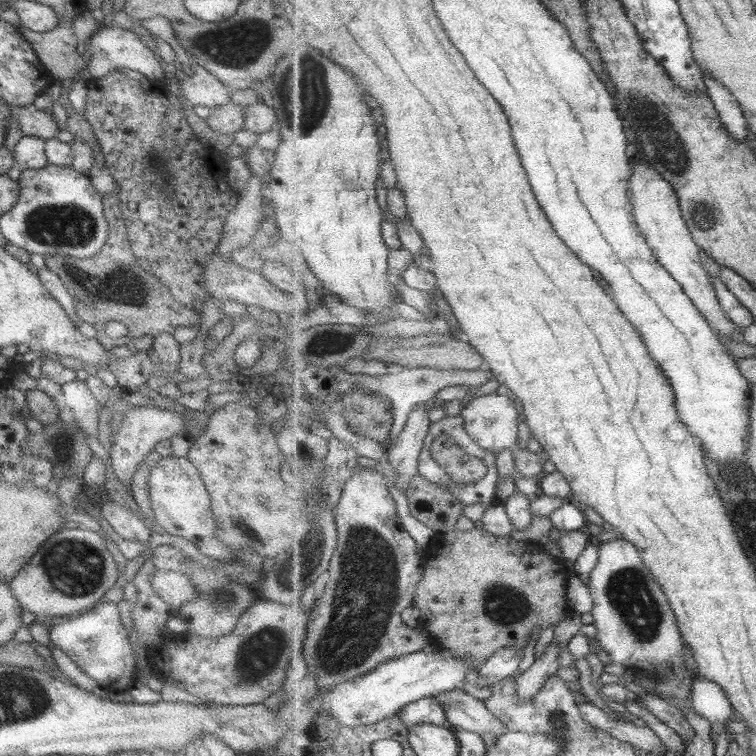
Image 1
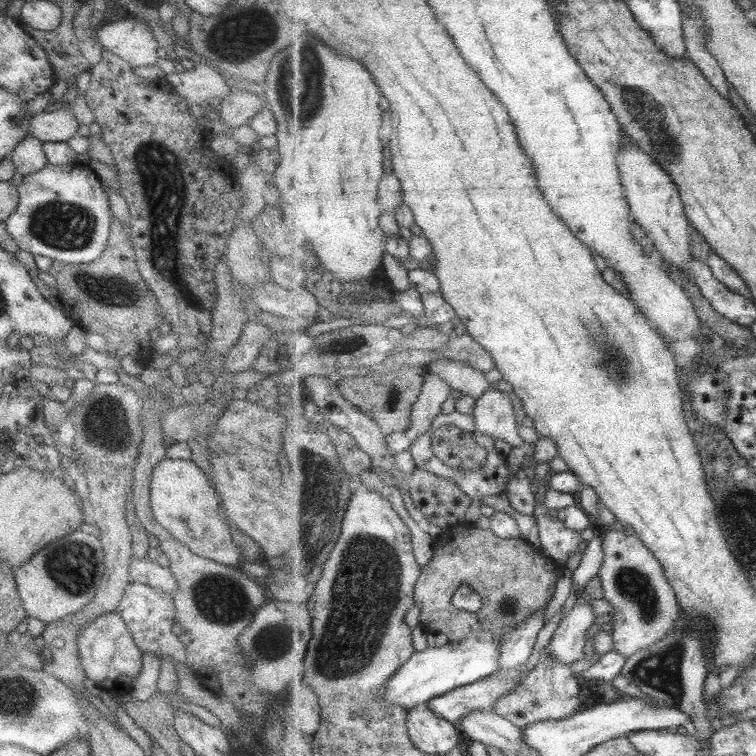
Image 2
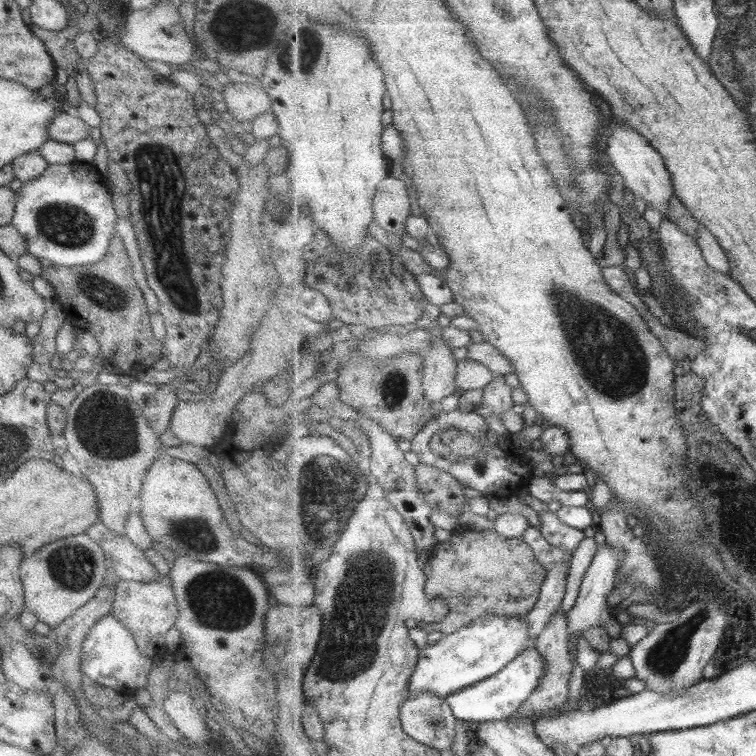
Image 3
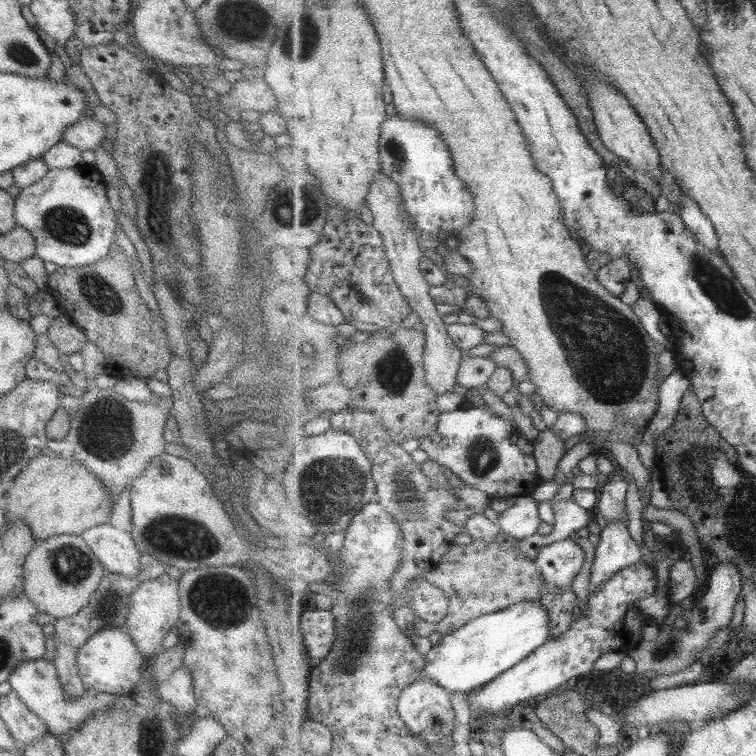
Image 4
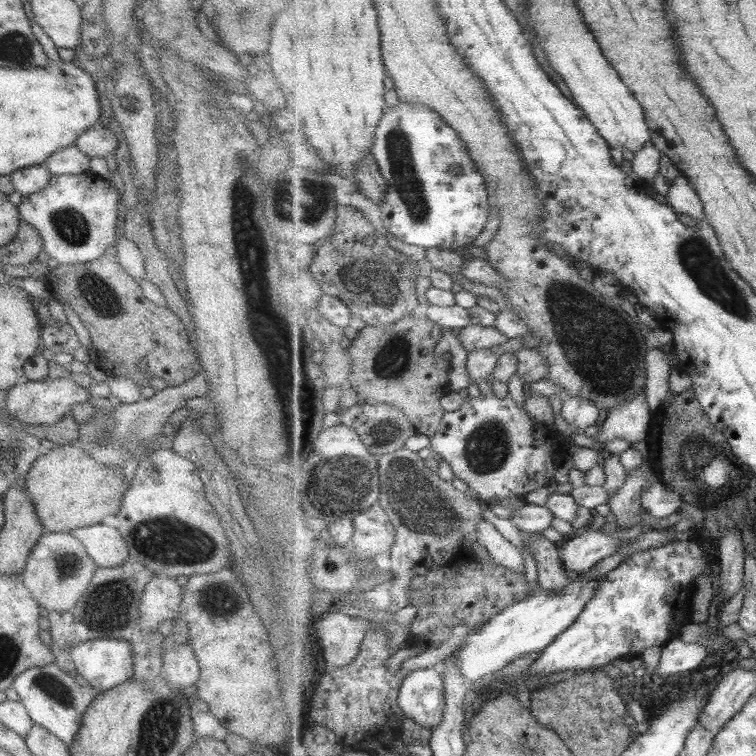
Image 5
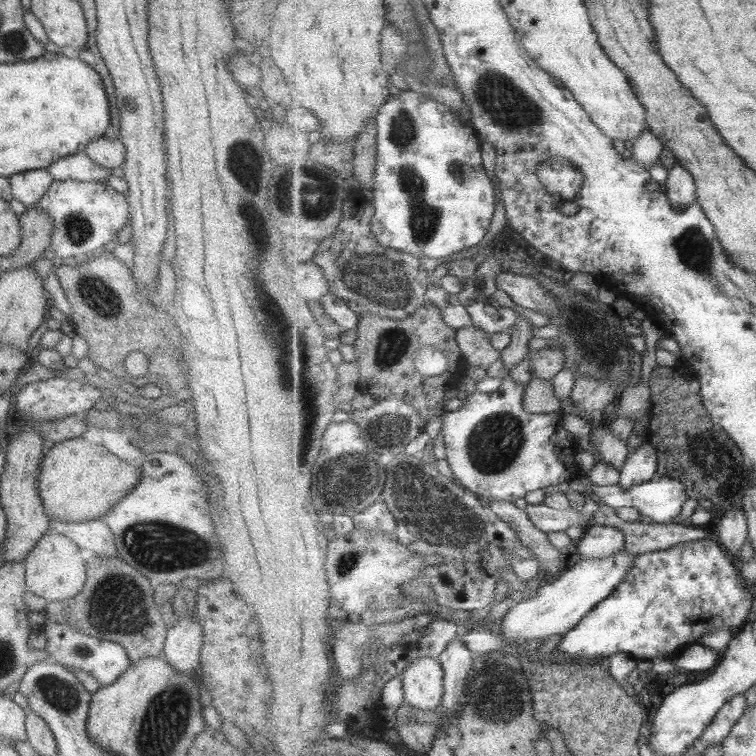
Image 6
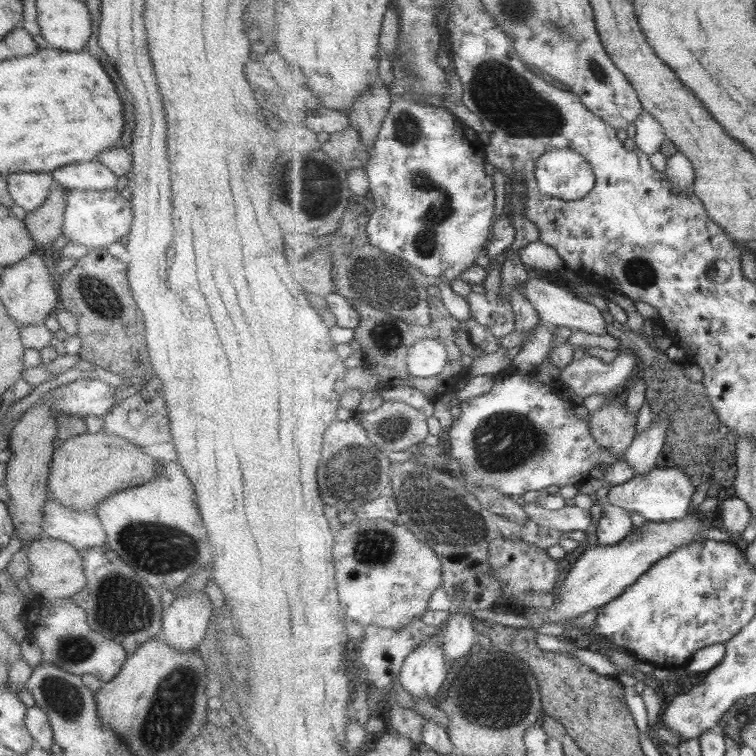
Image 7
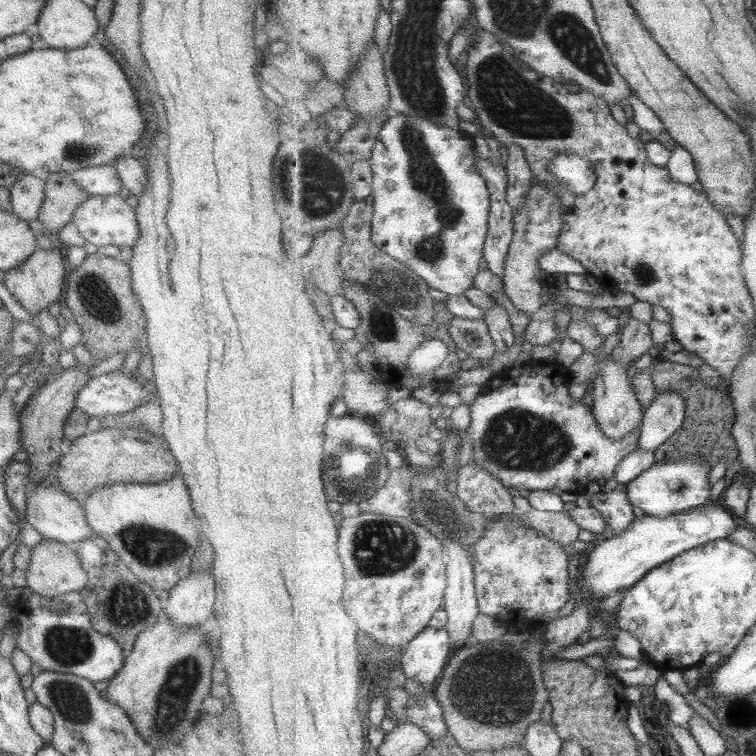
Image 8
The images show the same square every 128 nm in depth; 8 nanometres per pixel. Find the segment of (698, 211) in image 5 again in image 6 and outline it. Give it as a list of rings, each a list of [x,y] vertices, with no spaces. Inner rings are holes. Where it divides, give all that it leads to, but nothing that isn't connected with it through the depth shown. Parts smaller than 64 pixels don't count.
[[[679,162],[670,170],[665,186],[671,203],[685,204],[687,207],[698,203],[697,184],[694,175],[691,174],[690,170],[681,166]]]

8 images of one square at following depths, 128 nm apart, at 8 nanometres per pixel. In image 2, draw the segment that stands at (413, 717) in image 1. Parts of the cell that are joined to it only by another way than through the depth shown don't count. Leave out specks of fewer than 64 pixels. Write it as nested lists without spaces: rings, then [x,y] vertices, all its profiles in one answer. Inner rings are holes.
[[[525,667],[513,671],[498,671],[488,680],[479,680],[434,698],[428,702],[428,706],[441,718],[458,725],[472,710],[494,711],[494,704],[525,680],[529,672],[524,670]]]

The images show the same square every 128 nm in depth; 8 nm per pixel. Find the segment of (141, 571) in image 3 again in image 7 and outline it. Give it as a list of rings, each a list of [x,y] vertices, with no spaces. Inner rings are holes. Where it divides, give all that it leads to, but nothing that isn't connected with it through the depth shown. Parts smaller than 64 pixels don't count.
[[[47,495],[42,513],[45,536],[67,542],[79,552],[107,544],[105,531],[93,512],[69,510]]]

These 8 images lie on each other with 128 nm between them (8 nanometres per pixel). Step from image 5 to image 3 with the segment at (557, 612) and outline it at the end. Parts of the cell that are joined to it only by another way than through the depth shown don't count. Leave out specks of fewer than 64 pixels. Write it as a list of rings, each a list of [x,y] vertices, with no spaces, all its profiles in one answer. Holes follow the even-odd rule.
[[[481,617],[457,633],[443,636],[435,645],[425,647],[410,681],[410,695],[433,692],[439,698],[446,698],[458,690],[495,677],[526,650],[529,640],[531,625],[527,618]]]

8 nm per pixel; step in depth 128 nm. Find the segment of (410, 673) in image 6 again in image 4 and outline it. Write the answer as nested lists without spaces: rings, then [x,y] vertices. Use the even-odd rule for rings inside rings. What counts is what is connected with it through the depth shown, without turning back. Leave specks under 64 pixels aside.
[[[422,678],[408,686],[402,693],[398,702],[398,711],[407,728],[418,739],[427,741],[430,745],[439,743],[445,737],[452,737],[455,731],[456,712],[452,705],[452,694],[446,688],[439,686],[437,682]]]

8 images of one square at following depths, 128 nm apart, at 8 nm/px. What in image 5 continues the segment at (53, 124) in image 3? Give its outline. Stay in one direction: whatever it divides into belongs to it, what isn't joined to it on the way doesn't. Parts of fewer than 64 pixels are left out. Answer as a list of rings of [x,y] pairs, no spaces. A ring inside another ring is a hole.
[[[97,123],[95,126],[89,126],[85,132],[79,133],[74,146],[89,159],[103,160],[115,152],[117,142],[117,138],[108,128]]]

